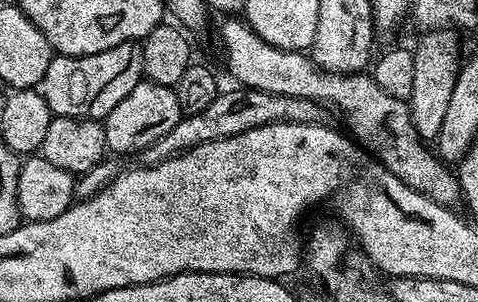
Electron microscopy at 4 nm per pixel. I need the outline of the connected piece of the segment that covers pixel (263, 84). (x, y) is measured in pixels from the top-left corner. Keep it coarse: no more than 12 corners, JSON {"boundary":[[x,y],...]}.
{"boundary":[[241,18],[218,27],[251,91],[335,107],[404,185],[459,206],[457,174],[418,136],[407,100],[369,74],[333,75],[268,45]]}

